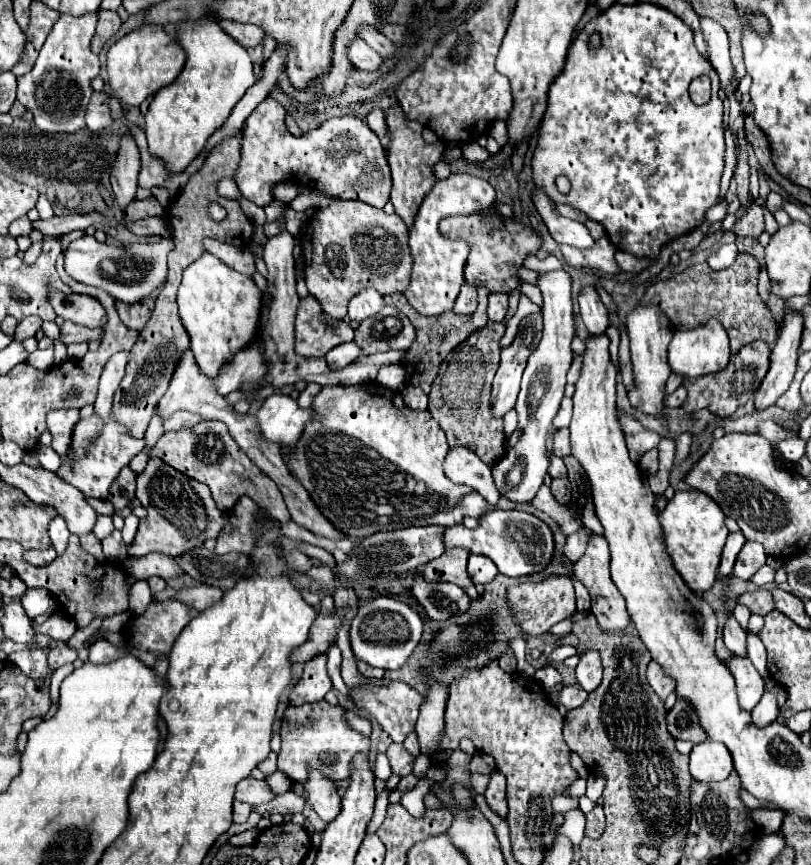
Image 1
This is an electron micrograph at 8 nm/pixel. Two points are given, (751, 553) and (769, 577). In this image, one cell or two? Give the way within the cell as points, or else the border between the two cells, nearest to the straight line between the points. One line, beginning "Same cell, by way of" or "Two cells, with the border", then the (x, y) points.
Two cells, with the border (750, 581), (751, 577), (754, 577), (755, 573), (757, 573), (757, 571), (761, 567), (763, 567), (763, 565), (766, 565)

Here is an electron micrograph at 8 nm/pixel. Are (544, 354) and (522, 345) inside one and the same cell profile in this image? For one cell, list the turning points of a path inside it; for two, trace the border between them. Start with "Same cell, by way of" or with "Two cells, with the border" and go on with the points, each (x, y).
Two cells, with the border (514, 407), (528, 358), (541, 342), (543, 332), (542, 312)

